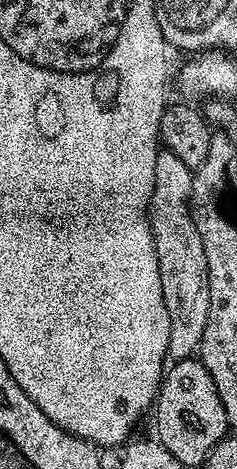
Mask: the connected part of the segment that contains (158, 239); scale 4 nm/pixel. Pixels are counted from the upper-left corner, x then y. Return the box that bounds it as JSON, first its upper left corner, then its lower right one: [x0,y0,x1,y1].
[150,149,210,360]

